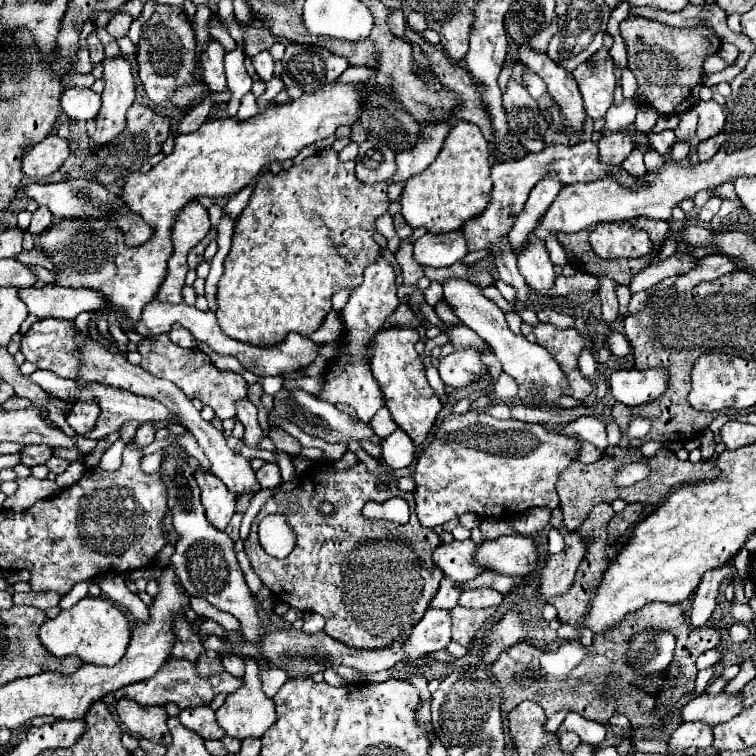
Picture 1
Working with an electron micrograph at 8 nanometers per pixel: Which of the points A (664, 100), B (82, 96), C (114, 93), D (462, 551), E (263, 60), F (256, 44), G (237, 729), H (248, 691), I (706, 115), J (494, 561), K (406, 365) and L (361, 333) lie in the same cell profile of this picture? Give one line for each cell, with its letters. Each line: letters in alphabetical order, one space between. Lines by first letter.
A
B
C
D
E
F
G H
I
J
K
L

